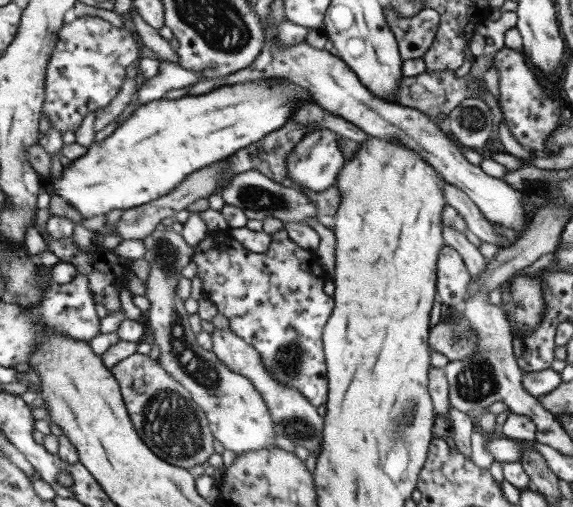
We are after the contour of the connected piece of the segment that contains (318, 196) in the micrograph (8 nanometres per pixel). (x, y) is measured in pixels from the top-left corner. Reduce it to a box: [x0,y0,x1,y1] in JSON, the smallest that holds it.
[287,182,340,230]

